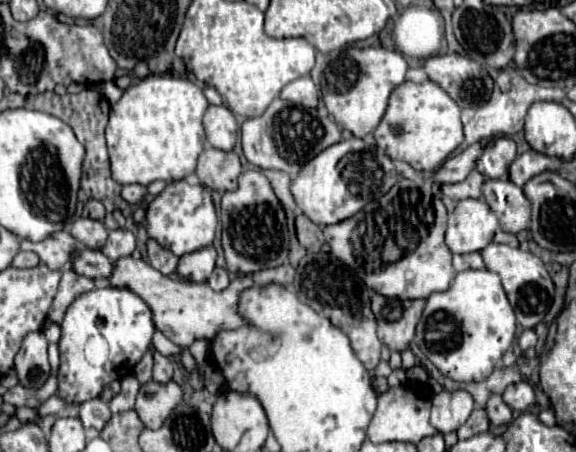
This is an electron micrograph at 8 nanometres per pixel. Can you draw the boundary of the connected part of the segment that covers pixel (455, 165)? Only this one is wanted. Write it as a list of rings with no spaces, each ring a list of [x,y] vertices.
[[[477,142],[477,144],[469,146],[467,150],[463,150],[461,154],[451,156],[449,160],[445,160],[443,168],[433,174],[431,182],[437,182],[437,184],[463,182],[463,178],[467,178],[467,174],[475,168],[475,162],[481,154],[483,154],[483,144]]]

